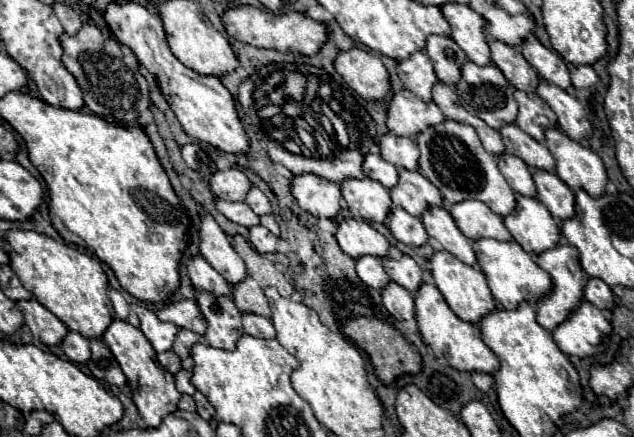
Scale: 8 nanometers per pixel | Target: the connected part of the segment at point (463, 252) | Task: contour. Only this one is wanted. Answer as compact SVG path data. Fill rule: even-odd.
M429 207L421 215L421 221L423 221L429 237L435 237L443 245L445 251L449 251L451 255L455 255L457 259L461 259L467 265L473 265L477 261L475 253L471 249L471 239L459 231L459 227L455 225L455 221L447 209Z

